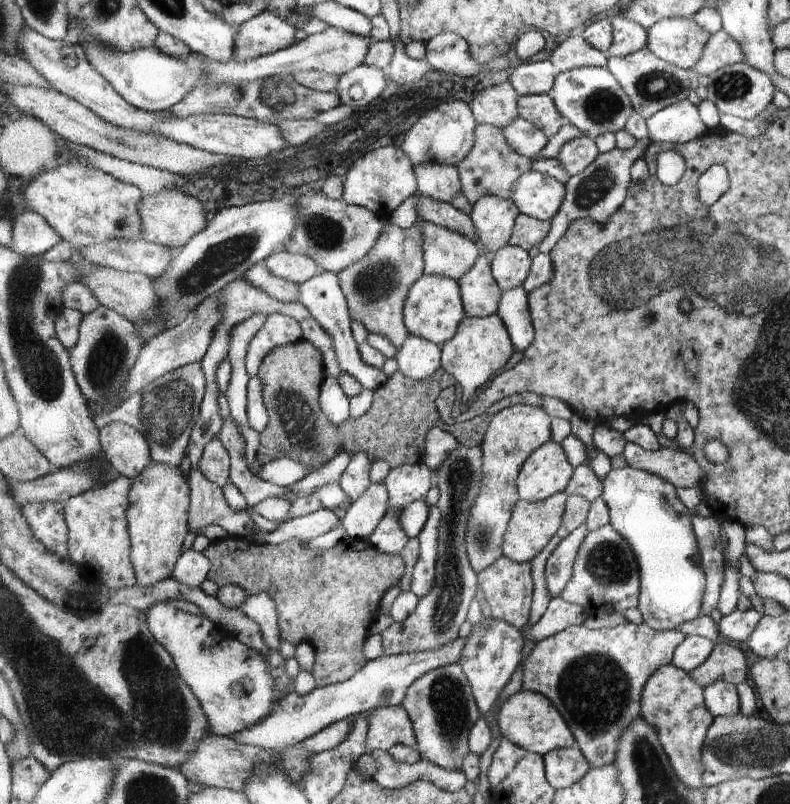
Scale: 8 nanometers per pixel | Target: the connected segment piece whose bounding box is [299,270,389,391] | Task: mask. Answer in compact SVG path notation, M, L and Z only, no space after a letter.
M322 270L321 274L317 274L311 280L303 282L303 284L299 285L299 298L301 298L301 303L307 306L311 314L315 316L315 320L323 326L323 330L331 336L342 372L351 374L364 389L376 391L384 384L387 384L389 377L384 370L377 370L377 368L366 364L359 352L358 344L355 342L355 338L353 338L352 318L348 300L341 288L341 284L339 284L337 274Z

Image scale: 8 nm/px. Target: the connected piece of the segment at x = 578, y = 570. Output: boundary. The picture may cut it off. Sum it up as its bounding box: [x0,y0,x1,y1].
[561,523,641,615]

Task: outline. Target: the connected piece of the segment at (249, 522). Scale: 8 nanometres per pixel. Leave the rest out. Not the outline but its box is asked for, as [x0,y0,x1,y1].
[189,466,256,541]

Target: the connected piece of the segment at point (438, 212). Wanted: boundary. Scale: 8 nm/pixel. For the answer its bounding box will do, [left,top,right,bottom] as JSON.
[417,192,480,245]

